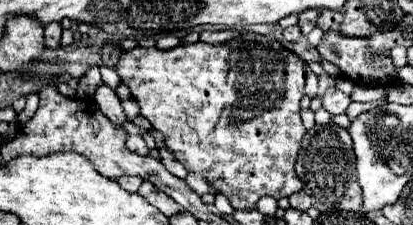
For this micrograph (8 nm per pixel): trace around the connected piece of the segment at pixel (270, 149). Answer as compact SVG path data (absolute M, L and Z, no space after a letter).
M244 33L228 43L222 43L222 45L208 45L208 43L198 41L194 45L180 45L180 47L174 47L168 51L162 51L156 47L150 47L150 49L134 47L134 49L124 51L120 55L120 59L116 63L116 73L120 75L122 83L130 87L132 97L140 105L140 115L144 115L152 123L152 127L164 135L166 149L186 167L188 173L202 175L218 193L224 193L228 197L228 201L232 203L234 209L254 209L258 199L264 195L270 195L274 199L282 199L282 197L288 197L288 195L302 189L302 181L298 179L298 175L294 171L294 163L296 163L296 157L300 151L302 137L306 133L302 119L300 119L300 101L304 97L304 85L306 85L304 69L306 67L308 67L308 63L302 57L284 49L276 39L270 39L270 37L264 37L258 33Z

